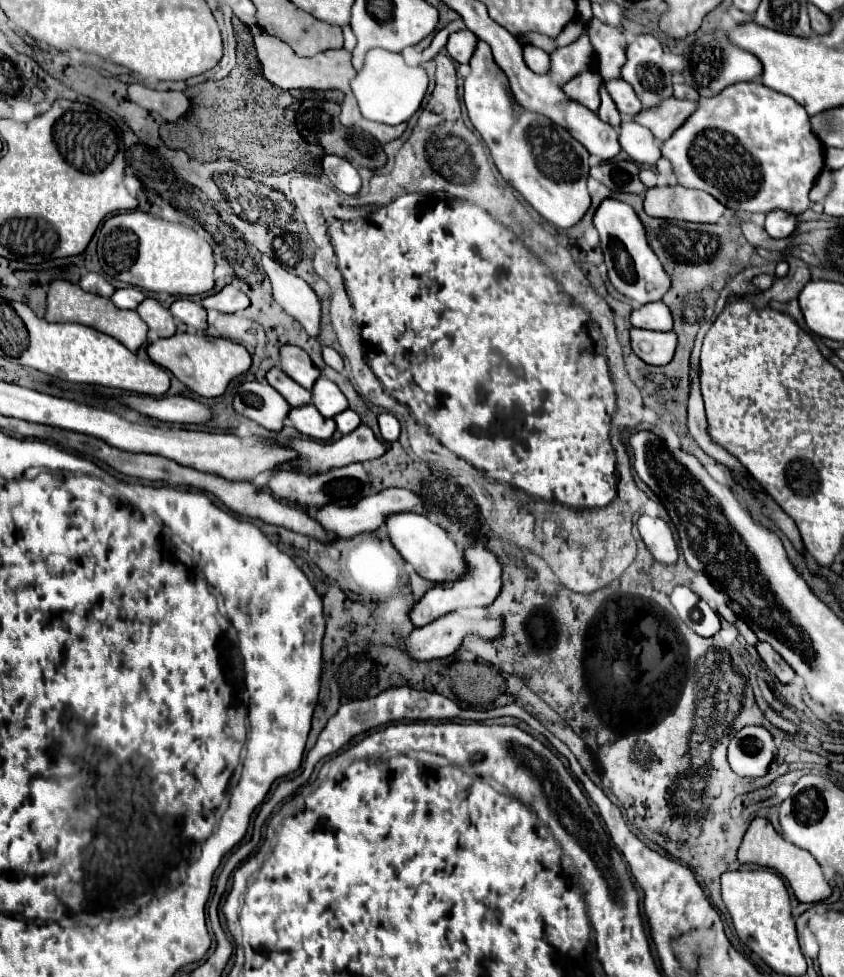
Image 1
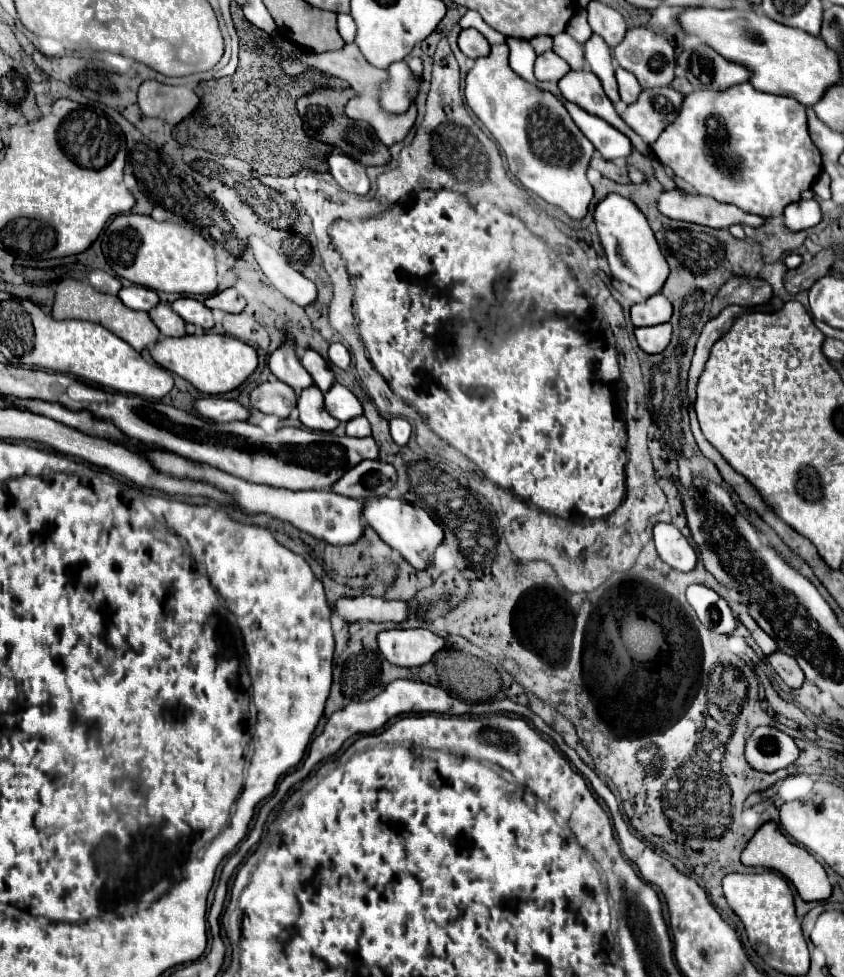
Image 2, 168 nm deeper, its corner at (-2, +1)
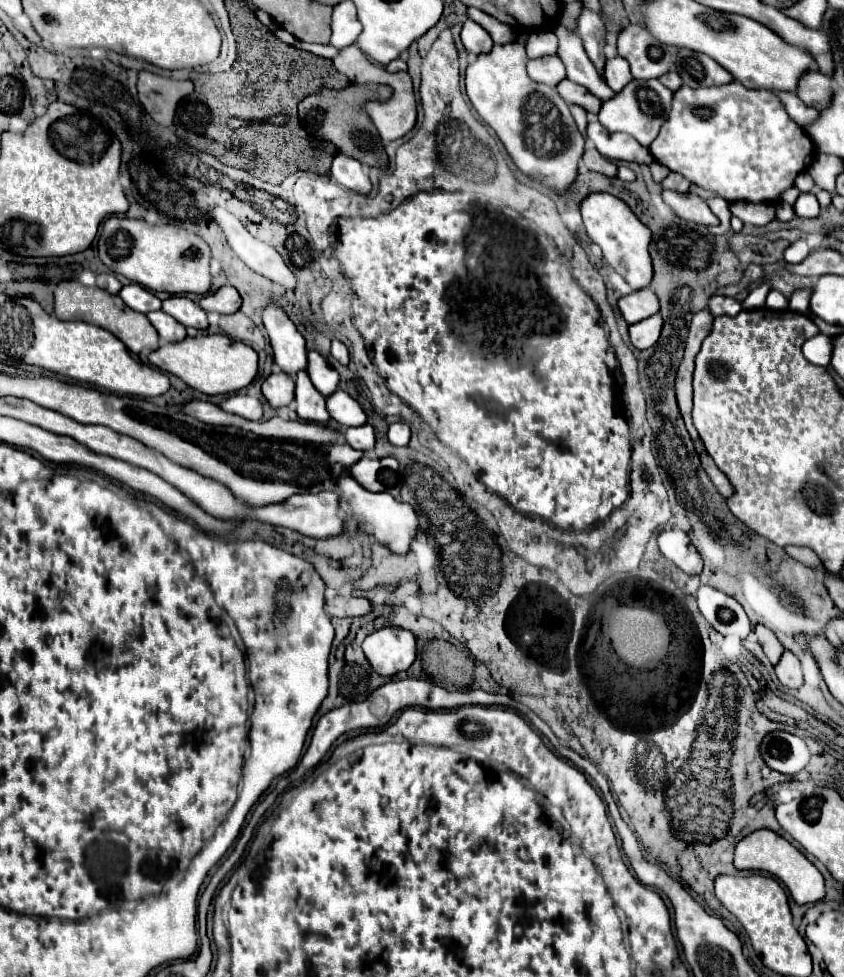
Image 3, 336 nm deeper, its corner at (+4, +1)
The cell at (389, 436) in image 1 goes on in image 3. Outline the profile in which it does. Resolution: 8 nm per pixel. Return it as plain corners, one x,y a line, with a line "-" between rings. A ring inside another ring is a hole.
393,422
389,424
389,440
395,444
395,446
407,446
409,442
409,426
405,422

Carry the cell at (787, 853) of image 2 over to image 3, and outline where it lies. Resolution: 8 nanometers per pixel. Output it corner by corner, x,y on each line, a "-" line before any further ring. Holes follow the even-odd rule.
757,830
749,836
745,836
737,846
735,846
735,866
739,870
765,870
773,876
777,876
787,890
791,892
793,900
797,904
809,904
817,902
825,896
825,880
821,872
795,848
791,846
783,836
775,834
773,830

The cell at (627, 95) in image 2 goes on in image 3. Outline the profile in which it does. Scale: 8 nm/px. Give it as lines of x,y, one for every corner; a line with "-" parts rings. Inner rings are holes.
619,56
609,58
605,64
605,80
611,86
611,90
619,94
633,80
633,76
629,72
629,64

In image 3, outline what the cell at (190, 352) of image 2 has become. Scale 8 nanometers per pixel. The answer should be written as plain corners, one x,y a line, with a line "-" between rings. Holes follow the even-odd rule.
209,334
209,336
185,338
183,342
165,344
149,354
149,362
163,372
179,376
187,386
203,394
233,394
245,388
257,374
255,350
225,334

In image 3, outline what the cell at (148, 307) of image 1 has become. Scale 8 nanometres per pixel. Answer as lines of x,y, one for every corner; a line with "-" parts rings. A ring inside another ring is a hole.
163,310
159,312
149,312
147,314
149,322
157,328
159,336
165,340
165,342
179,342
183,340
187,334
185,334
185,326
175,322
175,318
171,318
169,314
165,314

